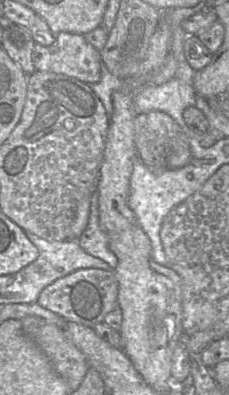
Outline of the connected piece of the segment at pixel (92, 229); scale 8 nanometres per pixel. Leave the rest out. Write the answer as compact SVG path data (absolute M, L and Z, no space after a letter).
M96 192L91 196L88 225L77 242L86 253L108 263L112 270L115 265L117 266L117 258L109 248L108 236L99 223L98 195Z

